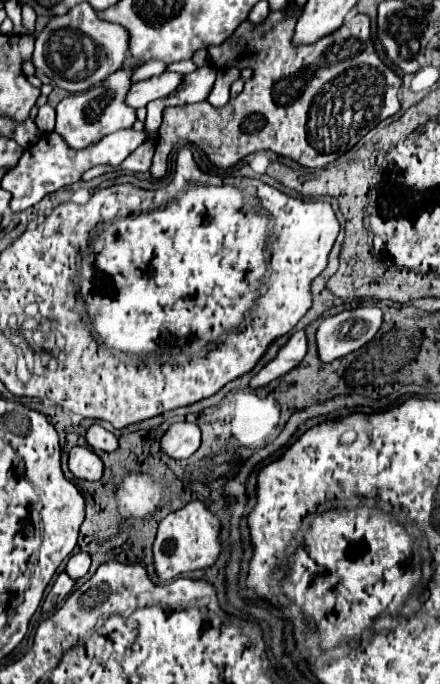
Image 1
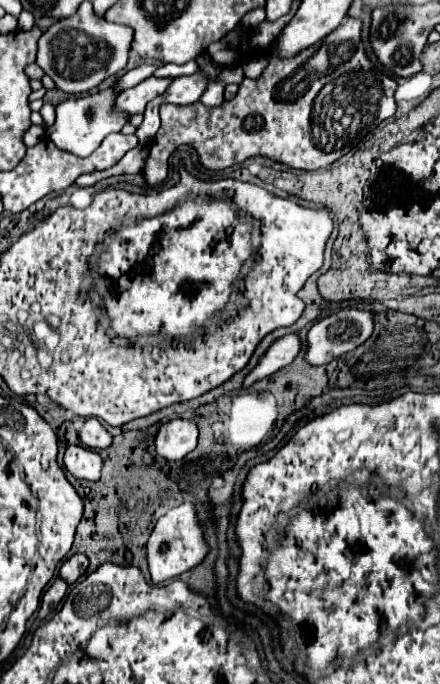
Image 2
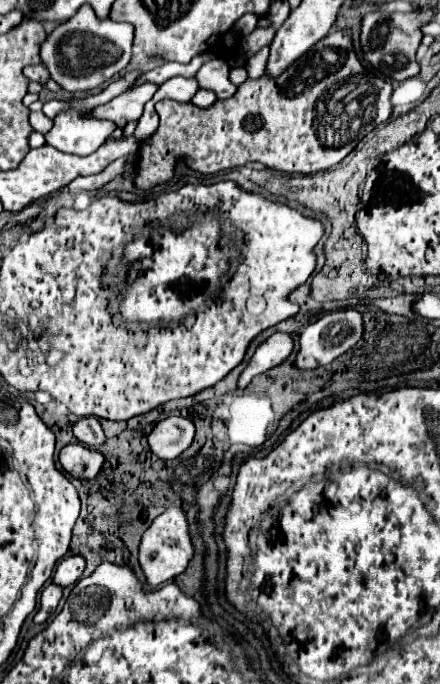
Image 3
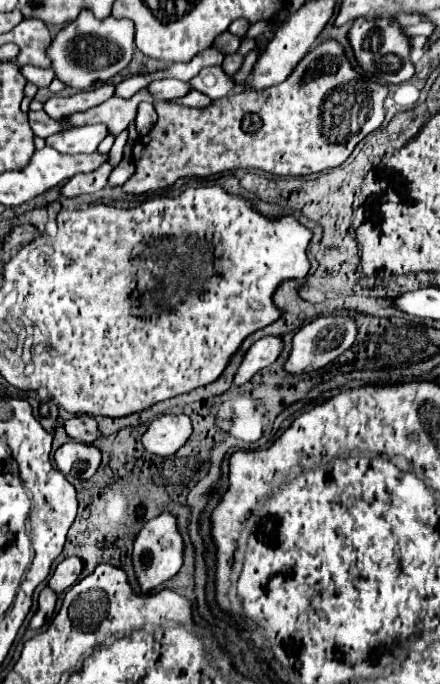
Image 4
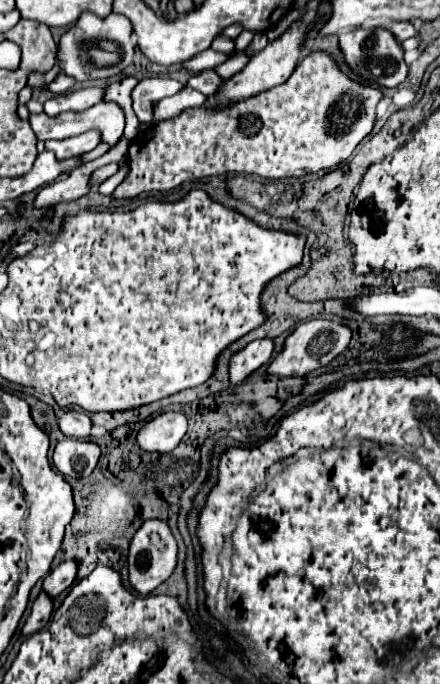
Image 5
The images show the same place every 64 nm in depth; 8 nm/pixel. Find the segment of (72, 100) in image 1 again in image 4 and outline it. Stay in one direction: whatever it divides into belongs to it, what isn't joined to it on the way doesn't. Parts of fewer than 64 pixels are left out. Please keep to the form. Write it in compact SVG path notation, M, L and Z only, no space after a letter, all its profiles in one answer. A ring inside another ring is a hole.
M94 124L88 128L74 128L72 132L62 132L60 136L46 138L46 146L56 148L60 154L92 154L98 144L106 138L108 130L104 124Z

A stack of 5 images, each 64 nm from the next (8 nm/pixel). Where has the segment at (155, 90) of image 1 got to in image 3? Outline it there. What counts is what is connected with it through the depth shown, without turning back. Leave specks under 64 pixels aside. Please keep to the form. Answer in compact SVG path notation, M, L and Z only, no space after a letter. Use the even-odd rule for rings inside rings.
M142 84L134 90L128 90L120 96L116 96L108 104L96 106L90 112L90 116L96 120L110 120L118 128L124 128L128 122L134 122L142 116L142 108L148 100L152 100L156 88L158 88L156 84Z

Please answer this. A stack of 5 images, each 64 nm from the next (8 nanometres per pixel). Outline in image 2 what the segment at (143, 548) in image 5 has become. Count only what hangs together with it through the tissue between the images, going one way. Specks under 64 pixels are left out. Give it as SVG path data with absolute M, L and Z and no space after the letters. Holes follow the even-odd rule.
M186 502L180 504L172 510L168 510L154 526L148 544L146 544L146 562L148 562L148 572L154 584L172 580L174 576L194 568L196 564L202 562L202 558L206 556L208 548L202 542L202 532L198 526L198 518L196 518L196 508L194 504Z

